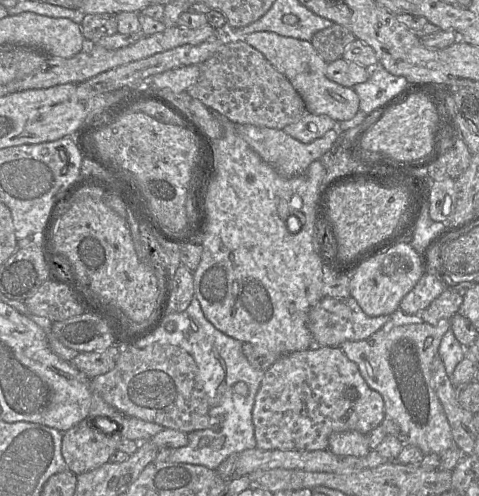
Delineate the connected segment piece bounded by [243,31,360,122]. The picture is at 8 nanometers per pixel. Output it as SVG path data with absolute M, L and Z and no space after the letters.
M262 31L246 35L250 46L258 50L267 61L283 74L302 97L308 112L328 115L336 122L352 119L359 109L360 99L352 87L345 87L326 76L328 63L317 53L311 42Z

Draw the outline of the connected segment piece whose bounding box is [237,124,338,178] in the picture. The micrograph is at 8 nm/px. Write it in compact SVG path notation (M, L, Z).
M251 124L237 125L237 132L264 162L284 178L303 174L312 162L320 159L331 149L338 138L338 133L331 129L311 143L302 143L289 136L283 129L258 127Z

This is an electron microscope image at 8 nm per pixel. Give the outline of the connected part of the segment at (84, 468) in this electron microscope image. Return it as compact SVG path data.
M87 417L64 432L62 455L68 470L79 475L110 462L111 455L118 451L118 443L123 439L116 428L118 423L109 417Z

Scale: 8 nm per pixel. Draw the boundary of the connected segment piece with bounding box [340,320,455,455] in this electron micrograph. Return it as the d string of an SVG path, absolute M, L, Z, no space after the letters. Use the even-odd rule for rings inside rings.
M441 320L437 325L385 325L364 340L348 340L340 345L347 358L357 364L369 387L382 395L385 417L397 422L404 443L418 447L424 455L441 455L455 444L431 377L433 359L449 329L450 320Z

